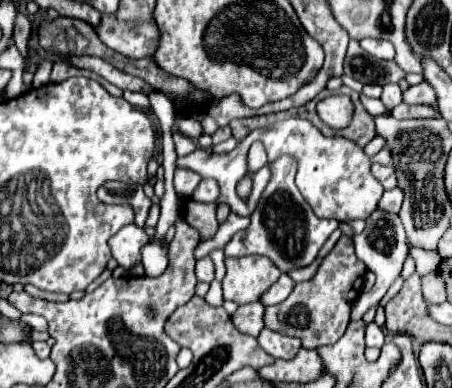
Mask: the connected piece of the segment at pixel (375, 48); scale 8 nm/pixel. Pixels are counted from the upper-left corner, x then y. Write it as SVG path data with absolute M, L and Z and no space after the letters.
M365 38L359 42L361 48L375 56L375 58L383 58L383 60L393 60L395 58L395 48L391 42L385 42L385 40L375 40L375 38Z

